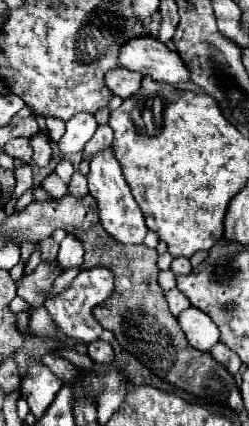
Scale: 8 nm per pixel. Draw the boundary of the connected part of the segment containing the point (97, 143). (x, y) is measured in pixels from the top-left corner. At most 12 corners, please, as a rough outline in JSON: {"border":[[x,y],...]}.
{"border":[[108,124],[98,126],[84,146],[84,158],[112,146],[114,132]]}

